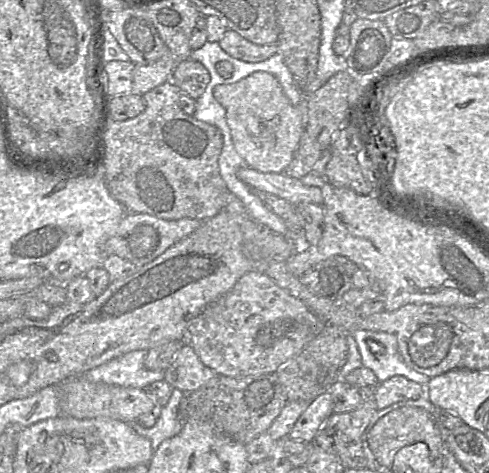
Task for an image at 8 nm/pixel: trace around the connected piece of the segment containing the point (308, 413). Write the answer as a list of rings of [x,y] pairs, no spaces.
[[[330,392],[323,393],[311,401],[293,426],[289,437],[308,443],[314,443],[315,436],[324,421],[333,414],[333,402]]]

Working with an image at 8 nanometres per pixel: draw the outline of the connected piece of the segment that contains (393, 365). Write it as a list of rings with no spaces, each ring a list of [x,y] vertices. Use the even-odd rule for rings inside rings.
[[[361,329],[354,330],[351,335],[357,343],[363,367],[372,370],[380,383],[393,376],[403,376],[422,385],[427,385],[429,382],[429,376],[415,371],[404,362],[395,335]],[[368,339],[381,344],[385,348],[383,354],[371,353],[367,346]]]

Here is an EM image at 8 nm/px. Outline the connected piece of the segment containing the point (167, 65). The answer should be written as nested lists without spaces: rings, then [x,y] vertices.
[[[161,58],[153,64],[136,65],[132,93],[143,96],[156,86],[170,81],[178,63],[174,58]]]

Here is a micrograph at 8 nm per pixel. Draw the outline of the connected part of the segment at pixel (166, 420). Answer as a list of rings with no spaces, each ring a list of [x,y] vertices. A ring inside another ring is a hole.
[[[177,388],[172,390],[167,404],[157,408],[158,417],[154,426],[144,428],[137,421],[128,423],[139,435],[151,442],[153,450],[156,450],[164,440],[181,431],[183,422],[179,418],[178,409],[185,394]]]

